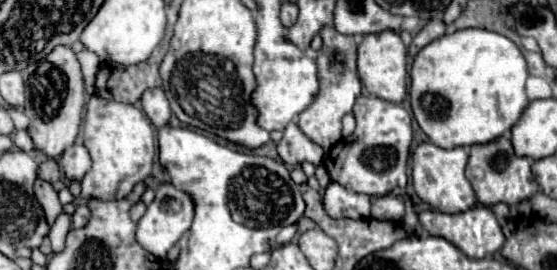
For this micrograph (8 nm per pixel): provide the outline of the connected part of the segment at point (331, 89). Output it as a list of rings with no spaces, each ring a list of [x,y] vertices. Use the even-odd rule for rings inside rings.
[[[325,26],[321,30],[321,38],[323,38],[323,48],[317,52],[321,88],[315,102],[299,114],[297,126],[307,138],[311,138],[311,142],[323,146],[323,150],[327,152],[331,146],[335,146],[335,142],[341,140],[341,118],[347,112],[351,112],[355,98],[361,92],[361,82],[359,82],[357,66],[355,66],[355,60],[357,60],[355,38],[339,34],[333,26]]]

